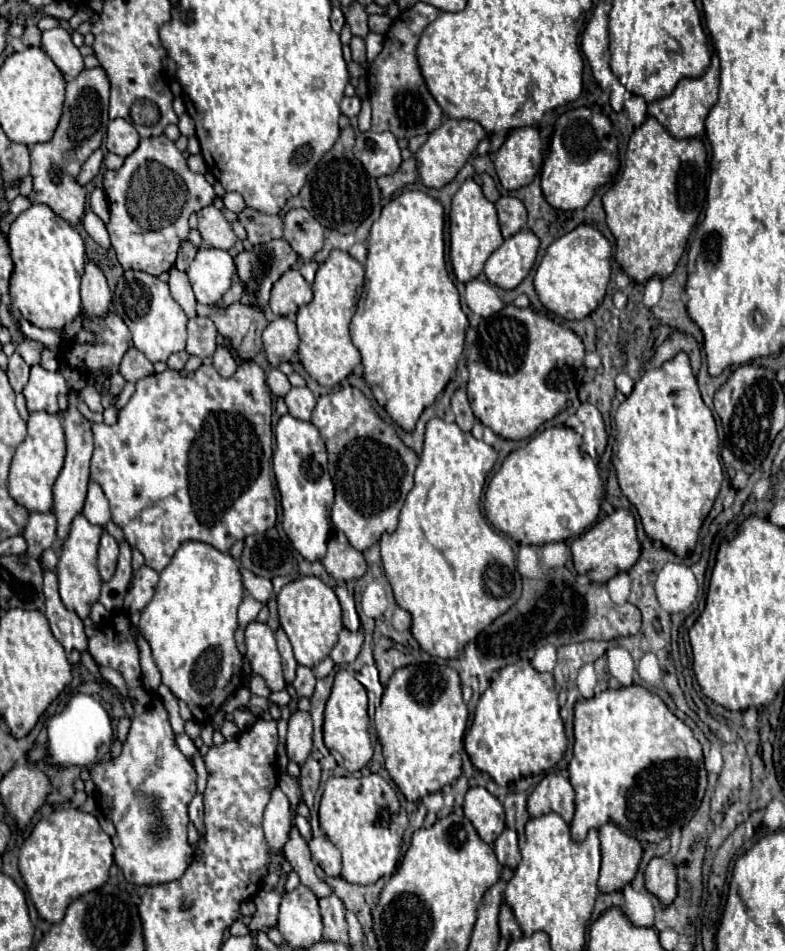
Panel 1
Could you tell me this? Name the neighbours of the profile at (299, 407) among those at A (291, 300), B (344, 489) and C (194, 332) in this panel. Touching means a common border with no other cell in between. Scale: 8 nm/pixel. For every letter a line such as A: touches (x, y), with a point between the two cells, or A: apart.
A: apart
B: touches (313, 409)
C: apart

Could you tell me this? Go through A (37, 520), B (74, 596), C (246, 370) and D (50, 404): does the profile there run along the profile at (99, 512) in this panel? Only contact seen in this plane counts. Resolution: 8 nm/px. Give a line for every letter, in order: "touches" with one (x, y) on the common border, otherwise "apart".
A: apart
B: touches (90, 522)
C: touches (105, 496)
D: apart

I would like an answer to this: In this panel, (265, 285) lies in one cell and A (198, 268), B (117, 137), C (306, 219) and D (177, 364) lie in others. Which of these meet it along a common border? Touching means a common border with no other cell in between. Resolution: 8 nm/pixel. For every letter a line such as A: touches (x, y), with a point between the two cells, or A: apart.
A: touches (234, 265)
B: apart
C: touches (291, 246)
D: apart

